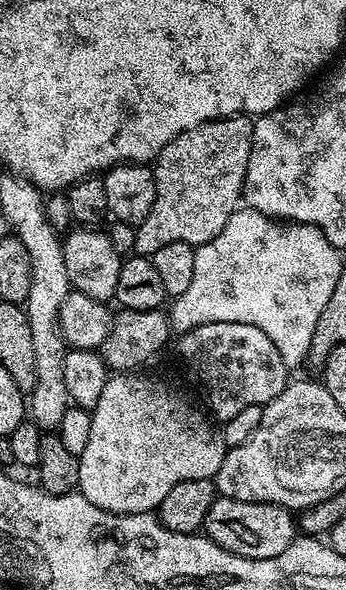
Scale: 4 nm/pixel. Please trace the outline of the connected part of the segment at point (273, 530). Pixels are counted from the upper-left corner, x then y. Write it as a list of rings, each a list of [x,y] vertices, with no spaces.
[[[218,496],[208,510],[208,518],[204,518],[201,531],[224,550],[237,556],[263,560],[276,558],[276,554],[284,554],[288,546],[299,535],[299,525],[291,509],[279,504],[265,504],[264,502],[240,502],[236,498]]]

